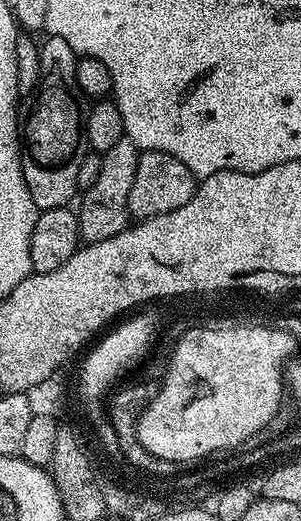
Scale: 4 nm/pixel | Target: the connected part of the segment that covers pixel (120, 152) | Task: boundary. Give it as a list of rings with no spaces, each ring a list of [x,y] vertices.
[[[127,138],[121,139],[113,148],[100,152],[99,177],[95,177],[90,187],[84,188],[80,196],[81,207],[76,208],[79,233],[85,243],[107,241],[107,237],[115,237],[115,233],[130,226],[127,197],[131,197],[131,181],[135,181],[138,154],[137,147]]]

